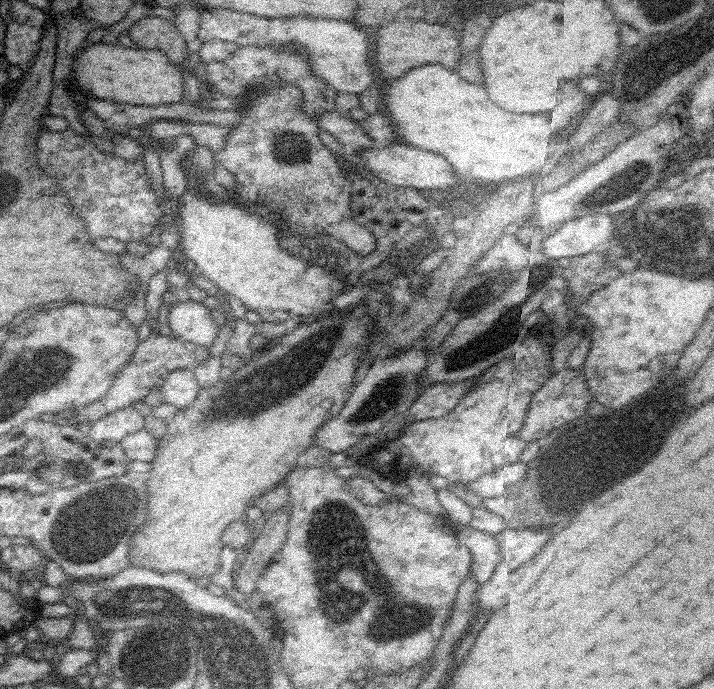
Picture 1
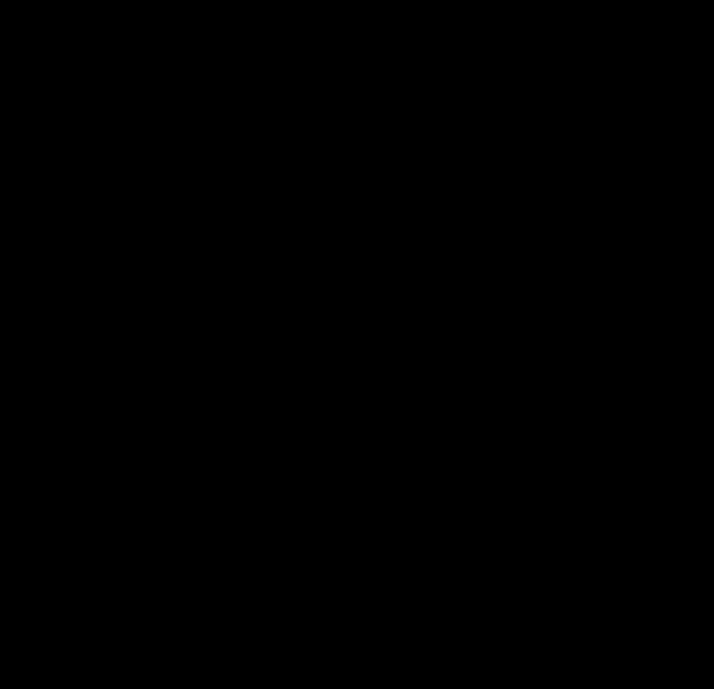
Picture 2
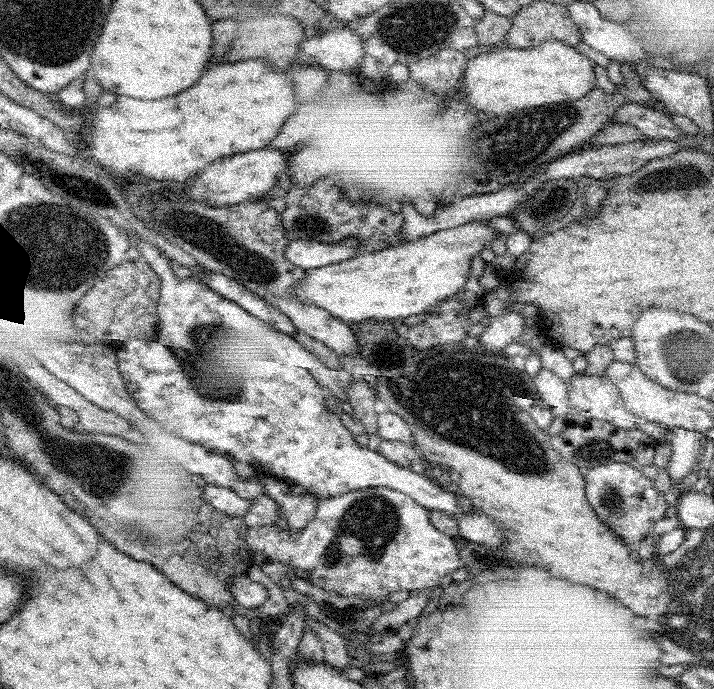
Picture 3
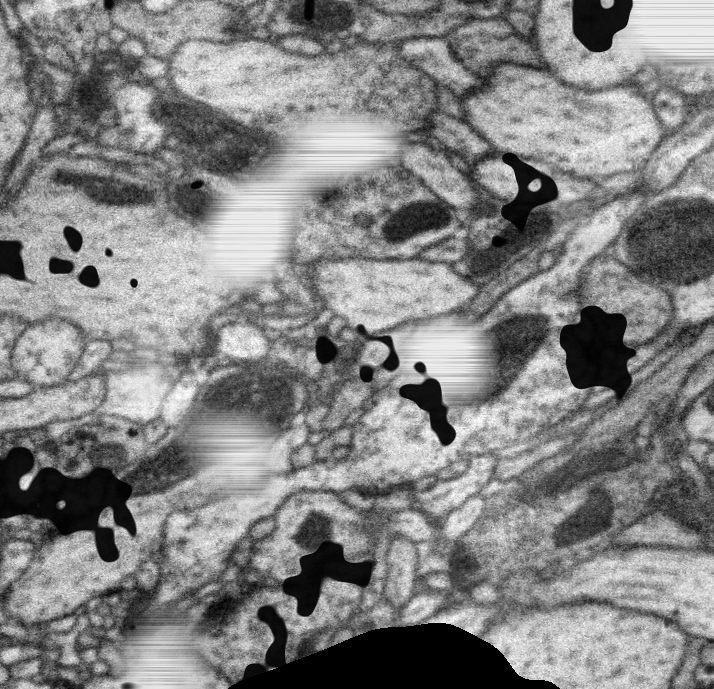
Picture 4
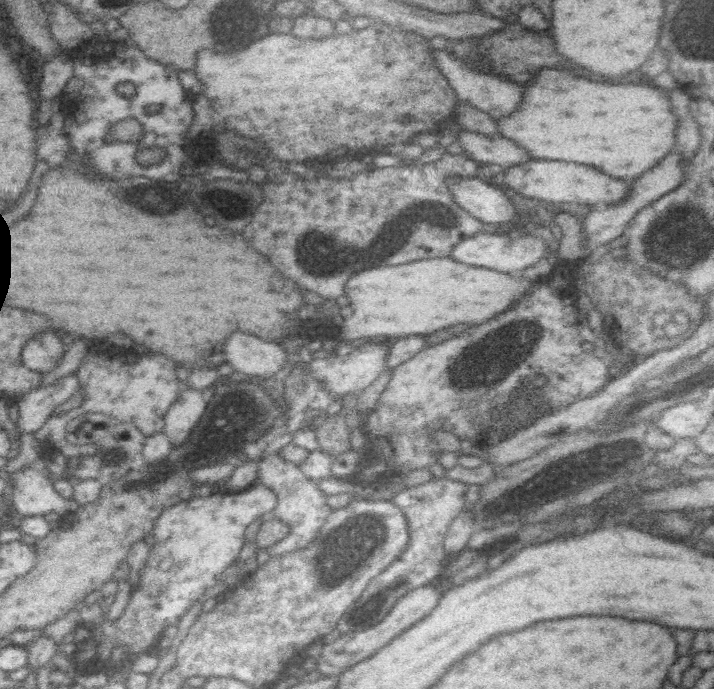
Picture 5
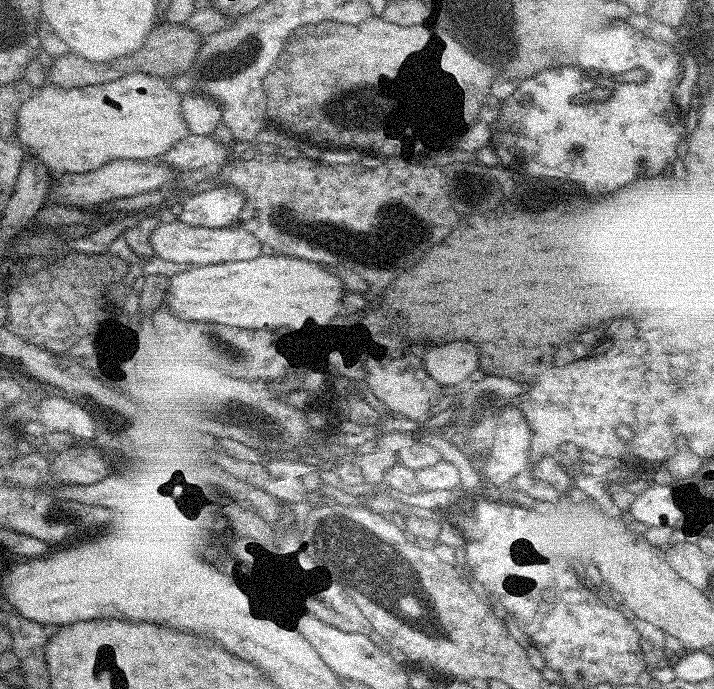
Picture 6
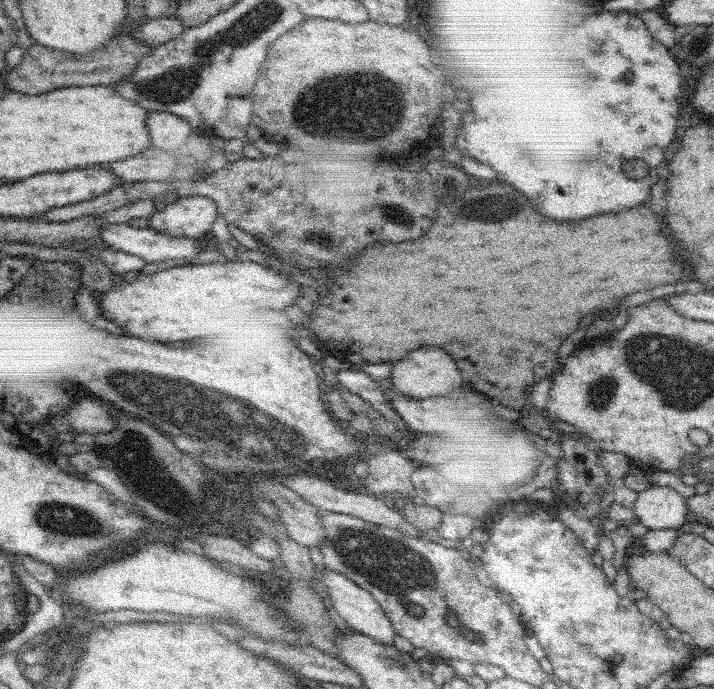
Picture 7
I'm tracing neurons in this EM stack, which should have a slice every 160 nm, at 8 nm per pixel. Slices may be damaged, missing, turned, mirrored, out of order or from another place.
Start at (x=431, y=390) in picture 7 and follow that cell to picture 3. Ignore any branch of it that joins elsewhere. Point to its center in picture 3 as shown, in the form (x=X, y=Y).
(x=507, y=328)

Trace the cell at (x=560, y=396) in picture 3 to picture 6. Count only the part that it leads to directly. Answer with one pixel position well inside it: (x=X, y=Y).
(x=509, y=457)

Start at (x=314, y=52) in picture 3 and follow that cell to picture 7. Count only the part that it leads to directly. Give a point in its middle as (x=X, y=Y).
(x=169, y=133)

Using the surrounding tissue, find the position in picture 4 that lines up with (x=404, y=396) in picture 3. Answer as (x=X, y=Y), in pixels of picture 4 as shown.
(x=292, y=399)

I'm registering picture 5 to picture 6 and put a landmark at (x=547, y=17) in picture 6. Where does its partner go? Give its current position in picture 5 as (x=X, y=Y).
(x=177, y=21)

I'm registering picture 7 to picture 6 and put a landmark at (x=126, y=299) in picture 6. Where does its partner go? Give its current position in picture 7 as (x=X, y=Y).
(x=115, y=303)

